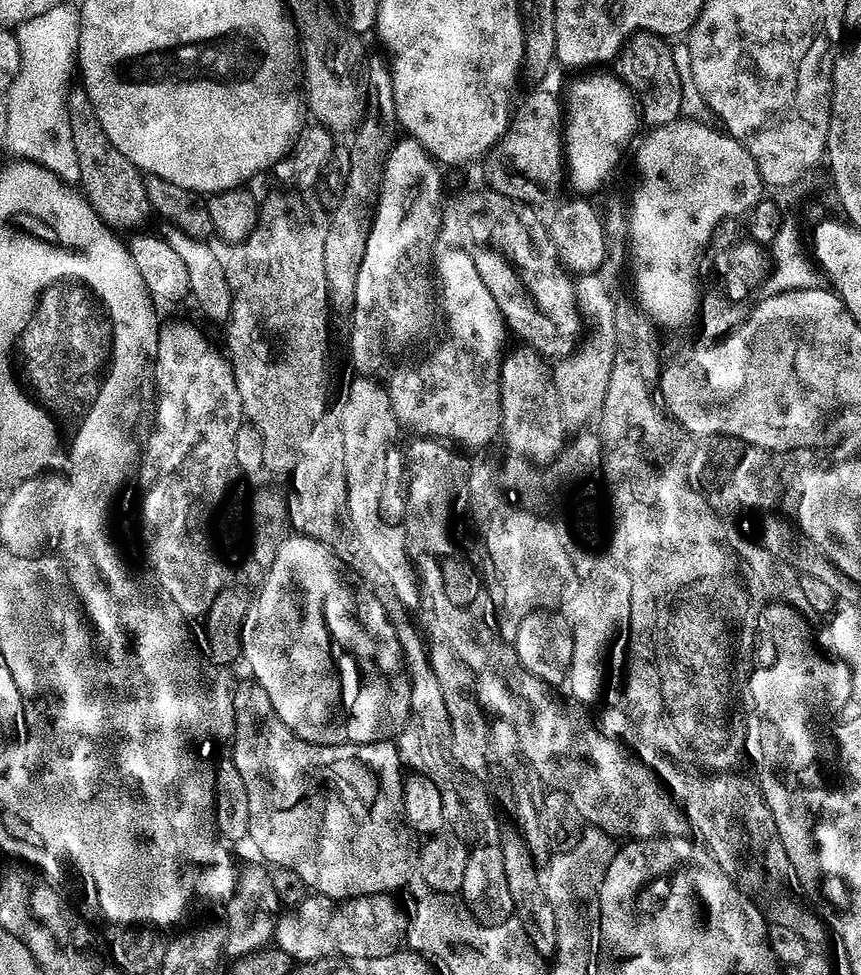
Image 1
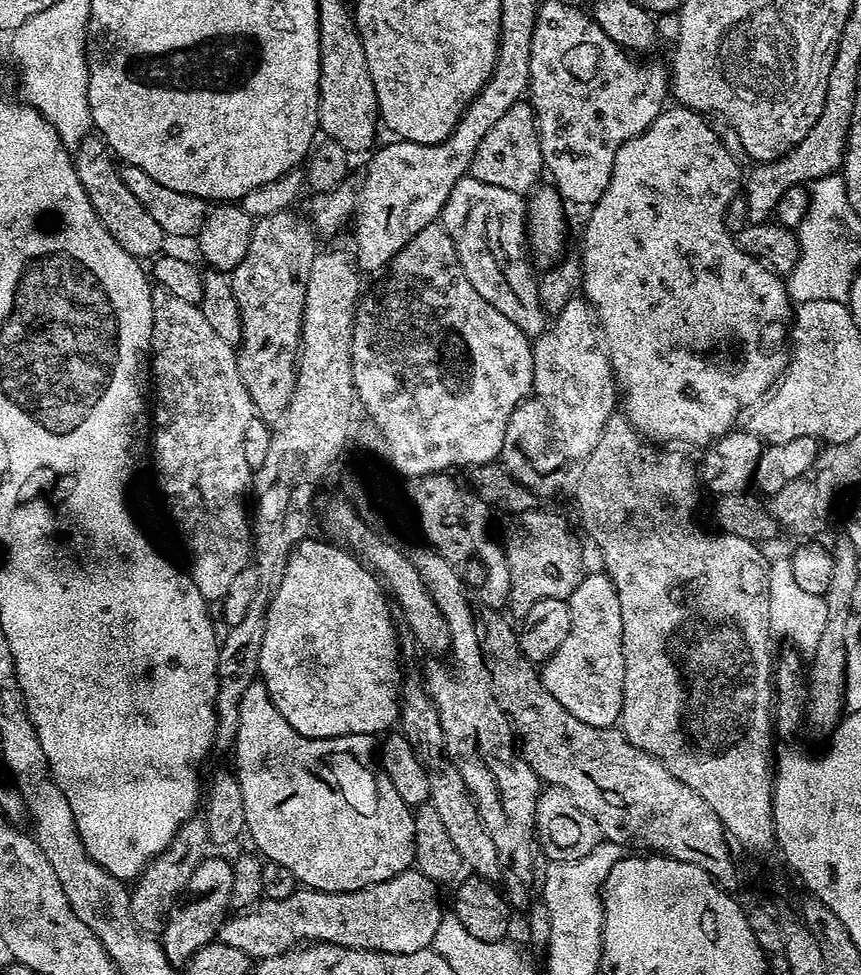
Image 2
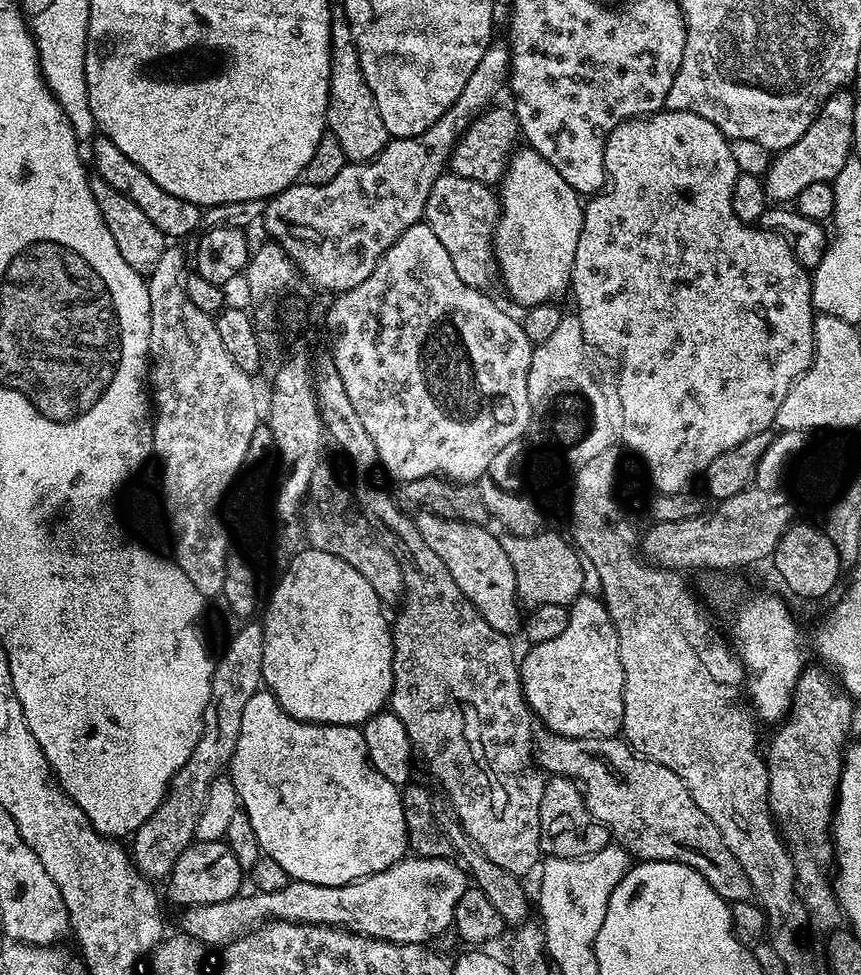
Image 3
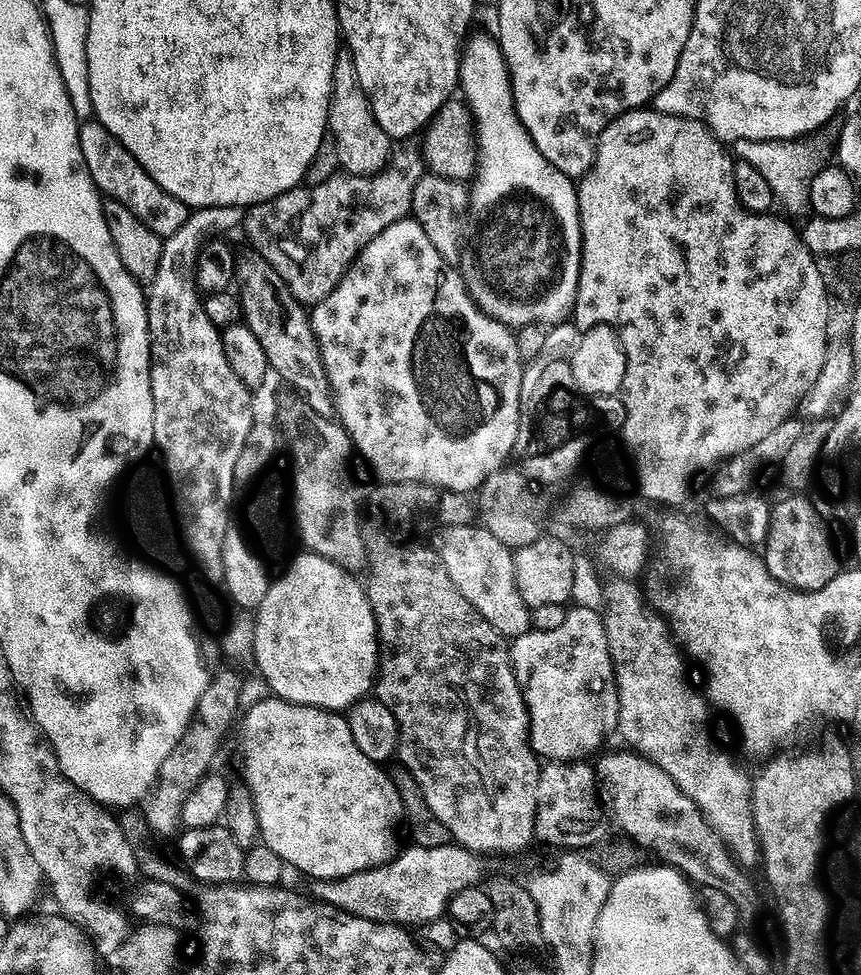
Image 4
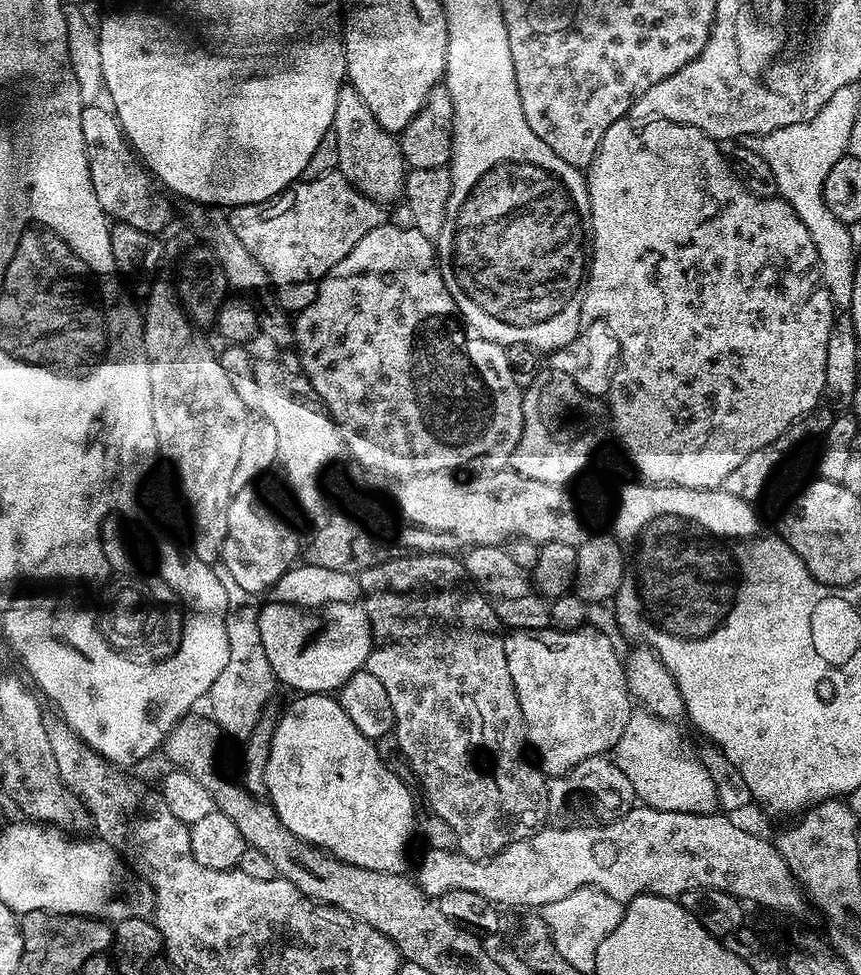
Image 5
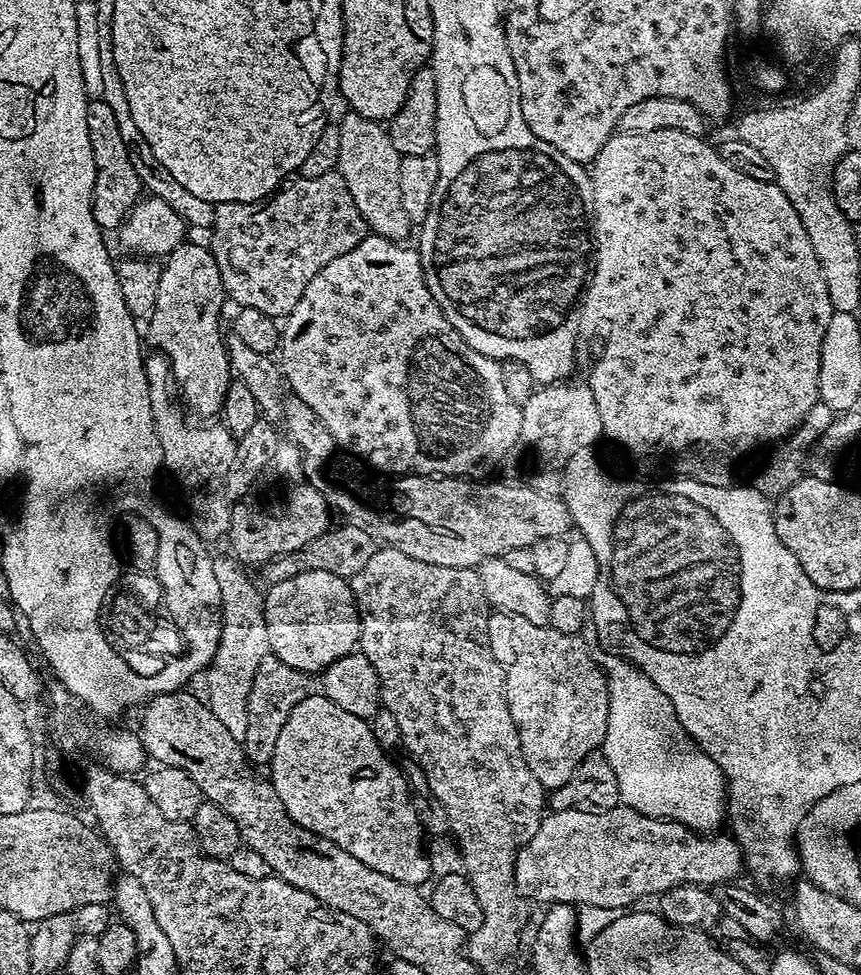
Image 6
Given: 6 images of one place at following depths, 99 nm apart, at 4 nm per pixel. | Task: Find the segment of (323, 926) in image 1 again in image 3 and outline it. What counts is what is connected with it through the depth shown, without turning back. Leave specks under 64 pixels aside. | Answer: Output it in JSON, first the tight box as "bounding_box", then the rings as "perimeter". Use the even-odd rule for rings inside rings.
{"bounding_box":[180,854,470,946],"perimeter":[[[412,854],[399,860],[394,866],[382,870],[378,874],[370,874],[361,880],[350,882],[346,886],[318,886],[316,883],[289,881],[282,890],[272,892],[252,892],[250,896],[241,894],[226,902],[213,904],[194,904],[183,909],[184,917],[180,924],[183,935],[198,938],[205,946],[233,944],[240,936],[255,932],[269,919],[294,921],[299,924],[324,924],[331,928],[345,928],[359,936],[369,936],[375,940],[385,940],[391,944],[423,944],[440,936],[446,926],[452,924],[454,906],[458,906],[458,898],[470,887],[470,877],[463,867],[452,858],[422,858]]]}

